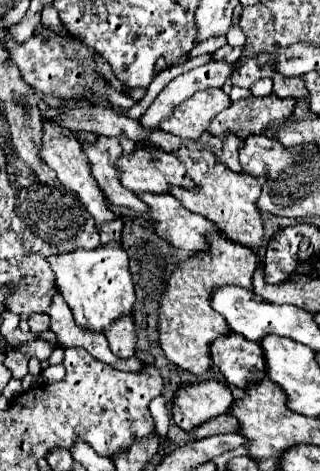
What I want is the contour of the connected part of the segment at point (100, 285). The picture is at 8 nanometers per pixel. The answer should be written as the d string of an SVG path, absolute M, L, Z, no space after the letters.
M110 242L90 252L74 250L70 254L50 256L48 262L56 274L56 286L70 306L72 316L80 328L102 334L112 322L132 312L132 306L136 304L134 282L128 254L122 250L120 244Z

